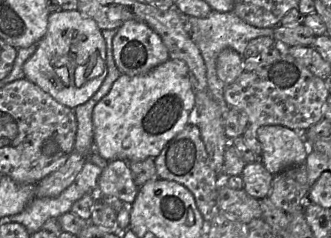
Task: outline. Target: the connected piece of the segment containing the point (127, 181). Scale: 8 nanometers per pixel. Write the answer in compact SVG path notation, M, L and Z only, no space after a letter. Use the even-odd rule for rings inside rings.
M113 160L106 163L97 187L101 200L105 197L115 197L130 205L135 201L138 191L139 187L133 180L127 161Z

